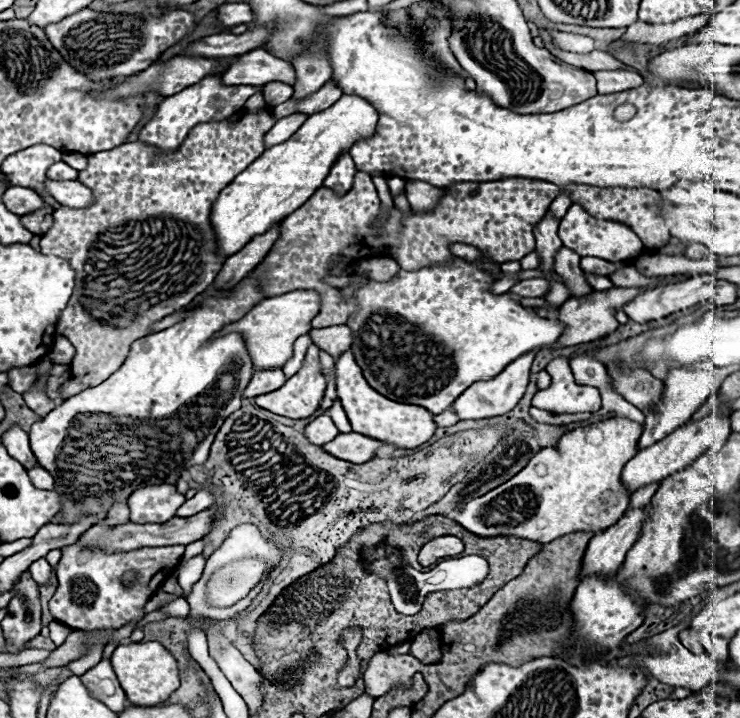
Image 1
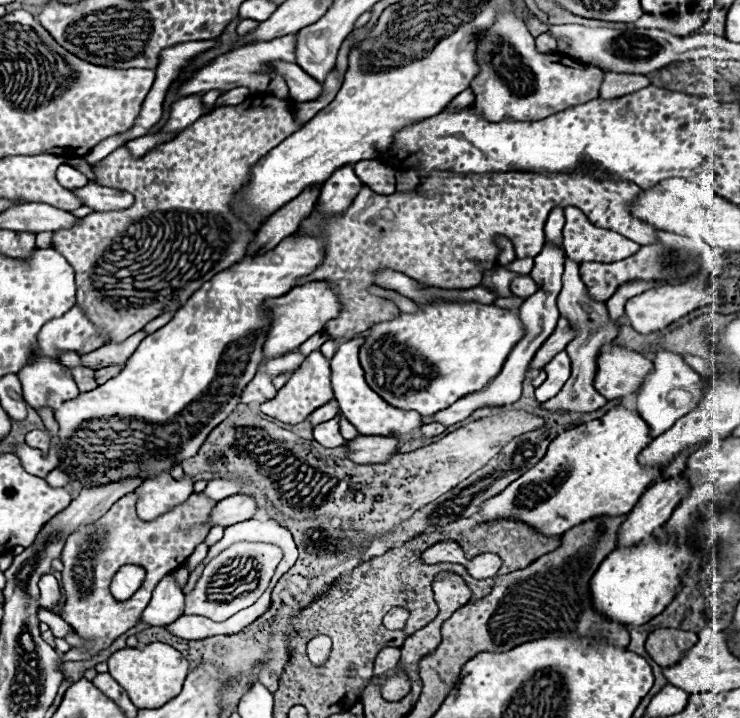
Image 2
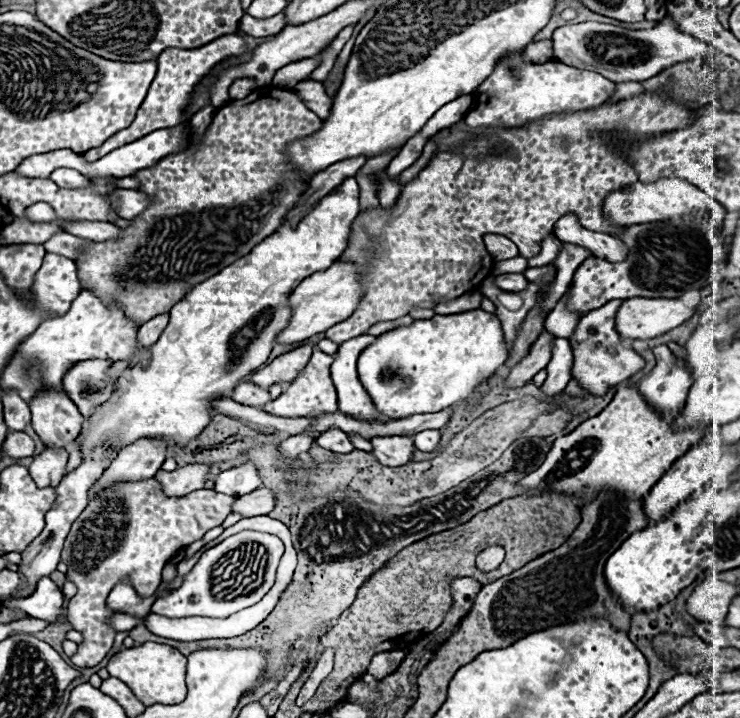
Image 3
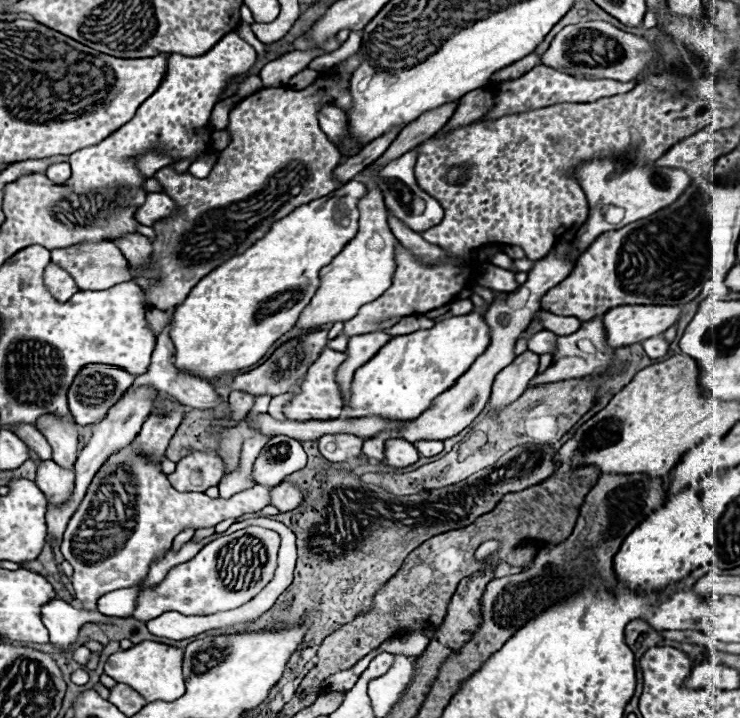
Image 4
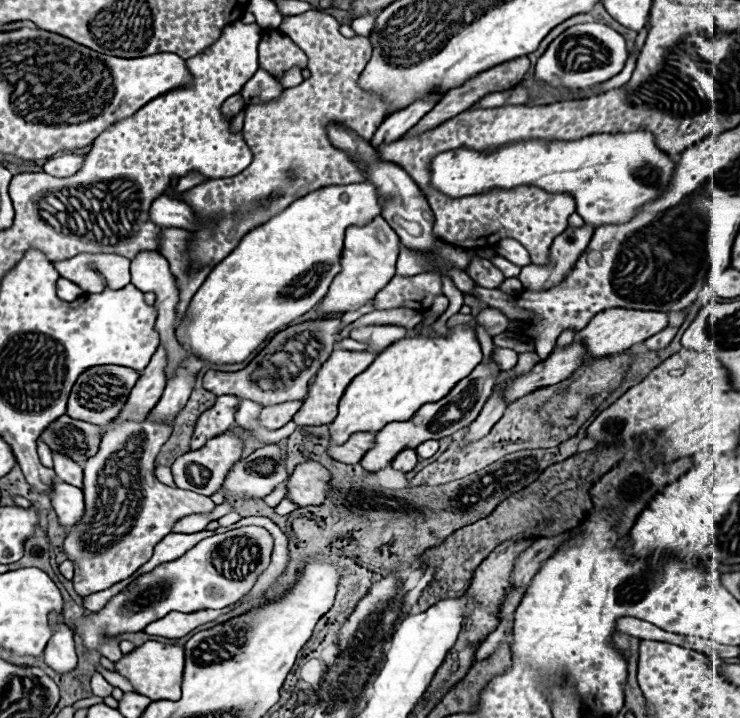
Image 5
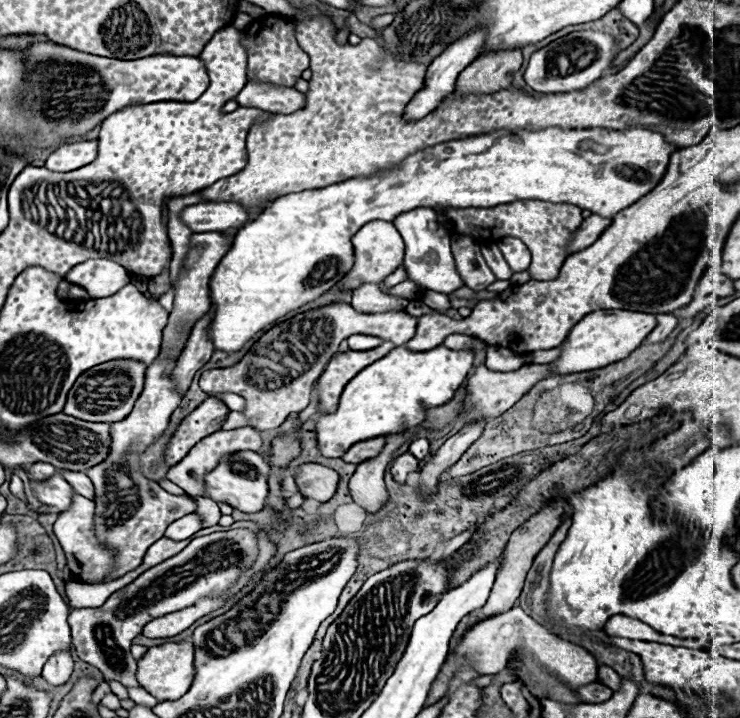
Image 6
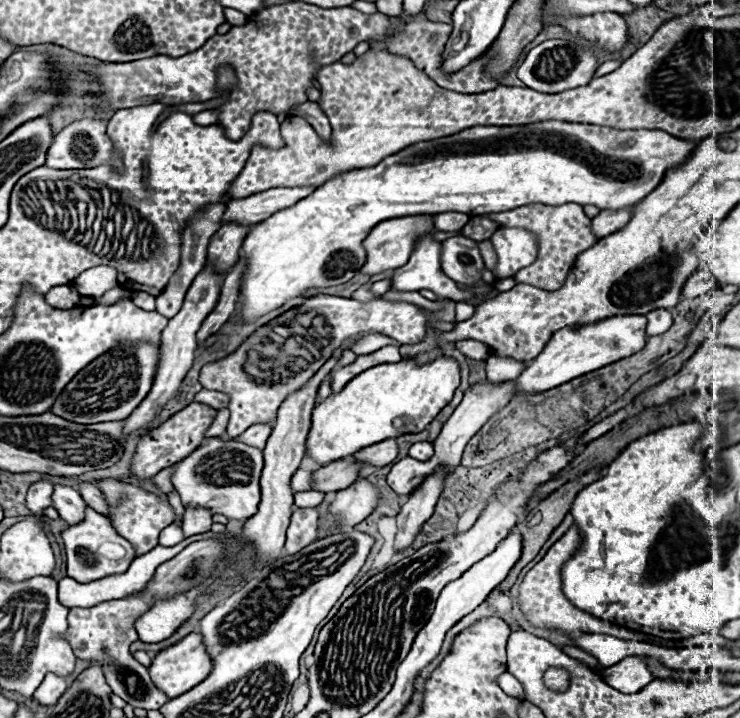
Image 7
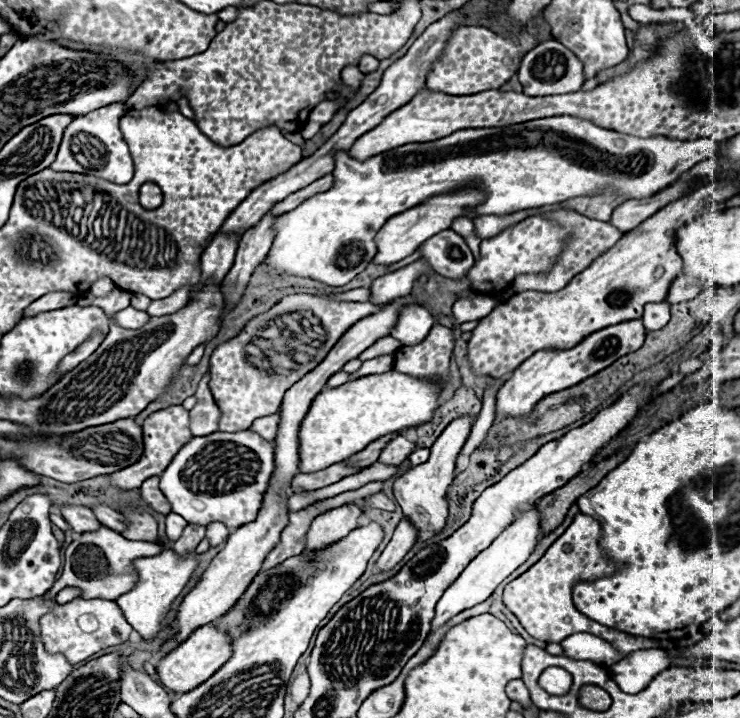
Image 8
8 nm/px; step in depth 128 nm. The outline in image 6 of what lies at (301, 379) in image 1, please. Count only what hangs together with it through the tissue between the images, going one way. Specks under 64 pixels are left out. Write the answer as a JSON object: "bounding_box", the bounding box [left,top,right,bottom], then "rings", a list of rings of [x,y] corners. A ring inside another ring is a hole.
{"bounding_box":[318,342,396,414],"rings":[[[382,342],[378,348],[372,348],[366,352],[348,350],[346,354],[336,354],[326,364],[326,368],[318,380],[318,398],[320,398],[318,414],[334,412],[338,406],[338,398],[344,392],[348,380],[352,380],[352,376],[356,376],[368,364],[380,360],[380,356],[386,356],[392,348],[396,348],[396,346]]]}

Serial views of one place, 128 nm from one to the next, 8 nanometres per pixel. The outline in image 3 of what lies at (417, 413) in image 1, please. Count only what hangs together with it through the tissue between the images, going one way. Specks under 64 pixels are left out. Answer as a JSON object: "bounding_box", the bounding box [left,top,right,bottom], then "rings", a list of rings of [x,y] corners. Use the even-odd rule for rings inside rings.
{"bounding_box":[332,334,386,420],"rings":[[[370,334],[346,340],[344,344],[340,344],[336,360],[332,364],[332,380],[338,392],[340,412],[354,418],[364,418],[364,420],[372,420],[376,416],[386,418],[374,410],[374,404],[370,402],[370,396],[366,394],[356,374],[360,352],[368,348],[372,340],[376,340],[376,336],[370,336]]]}

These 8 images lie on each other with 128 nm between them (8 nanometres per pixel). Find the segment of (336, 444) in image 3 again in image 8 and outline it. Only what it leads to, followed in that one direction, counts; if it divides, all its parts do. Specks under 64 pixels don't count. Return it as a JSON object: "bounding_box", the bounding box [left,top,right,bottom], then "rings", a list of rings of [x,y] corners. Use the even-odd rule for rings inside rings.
{"bounding_box":[380,436,416,466],"rings":[[[396,436],[380,454],[380,462],[390,464],[390,466],[400,466],[414,450],[416,450],[416,442],[406,440],[404,436]]]}

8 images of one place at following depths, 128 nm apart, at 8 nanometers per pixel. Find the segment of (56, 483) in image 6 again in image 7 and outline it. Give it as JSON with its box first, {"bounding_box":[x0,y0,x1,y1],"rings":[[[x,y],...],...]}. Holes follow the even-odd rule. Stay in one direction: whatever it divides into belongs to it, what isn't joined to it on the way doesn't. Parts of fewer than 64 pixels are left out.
{"bounding_box":[52,486,86,524],"rings":[[[54,486],[52,494],[52,506],[58,510],[60,518],[68,524],[78,524],[78,520],[84,518],[86,502],[82,500],[80,492],[68,486]]]}

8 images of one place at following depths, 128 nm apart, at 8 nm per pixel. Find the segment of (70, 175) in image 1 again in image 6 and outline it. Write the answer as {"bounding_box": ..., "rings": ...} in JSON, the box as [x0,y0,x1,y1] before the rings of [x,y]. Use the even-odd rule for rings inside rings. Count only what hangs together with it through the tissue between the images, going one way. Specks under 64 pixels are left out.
{"bounding_box":[46,140,98,172],"rings":[[[96,140],[62,144],[46,158],[46,168],[52,172],[70,172],[96,160],[96,154],[98,154]]]}

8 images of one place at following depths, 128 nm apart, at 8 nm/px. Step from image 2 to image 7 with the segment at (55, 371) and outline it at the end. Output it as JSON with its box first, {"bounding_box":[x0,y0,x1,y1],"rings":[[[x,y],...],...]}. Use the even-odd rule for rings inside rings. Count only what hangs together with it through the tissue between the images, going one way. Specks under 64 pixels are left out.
{"bounding_box":[78,484,110,516],"rings":[[[80,484],[78,490],[80,490],[82,498],[86,500],[86,504],[88,504],[90,508],[96,508],[96,512],[100,512],[102,516],[110,516],[108,502],[106,502],[104,494],[102,494],[96,486],[92,486],[92,484]]]}

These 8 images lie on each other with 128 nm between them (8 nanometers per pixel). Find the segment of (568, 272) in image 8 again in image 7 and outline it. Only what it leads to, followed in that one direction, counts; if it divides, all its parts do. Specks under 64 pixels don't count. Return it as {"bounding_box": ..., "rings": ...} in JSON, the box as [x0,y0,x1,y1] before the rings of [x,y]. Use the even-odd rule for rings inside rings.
{"bounding_box":[486,204,600,290],"rings":[[[528,204],[520,206],[508,212],[496,212],[486,214],[486,218],[498,222],[500,226],[510,228],[530,228],[540,238],[540,250],[538,258],[530,268],[524,268],[518,272],[516,282],[518,284],[532,284],[536,288],[544,290],[556,290],[564,284],[572,264],[576,262],[576,256],[596,244],[600,238],[592,232],[592,220],[584,214],[580,204],[562,204],[562,206],[546,206],[546,204]]]}

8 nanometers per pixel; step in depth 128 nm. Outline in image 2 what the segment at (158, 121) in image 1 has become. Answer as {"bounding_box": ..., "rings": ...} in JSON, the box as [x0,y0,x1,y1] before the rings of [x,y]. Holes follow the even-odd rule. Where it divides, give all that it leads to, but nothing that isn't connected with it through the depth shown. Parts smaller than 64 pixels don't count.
{"bounding_box":[162,86,250,134],"rings":[[[244,86],[234,88],[234,90],[228,90],[226,94],[222,94],[222,96],[216,100],[216,104],[214,104],[212,108],[220,108],[220,106],[236,106],[236,104],[240,104],[248,94],[250,94],[250,92],[248,92],[248,88],[244,88]],[[192,94],[188,98],[182,98],[182,100],[172,104],[170,118],[168,118],[168,122],[166,122],[166,126],[162,130],[180,134],[186,126],[190,126],[192,122],[196,122],[200,116],[204,116],[208,112],[210,110],[206,110],[202,106],[202,102],[200,102],[200,94]]]}

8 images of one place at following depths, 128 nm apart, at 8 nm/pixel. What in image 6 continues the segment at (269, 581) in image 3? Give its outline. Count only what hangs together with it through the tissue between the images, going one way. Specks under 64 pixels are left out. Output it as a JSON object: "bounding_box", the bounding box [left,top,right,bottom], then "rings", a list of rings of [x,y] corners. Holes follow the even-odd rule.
{"bounding_box":[68,528,256,688],"rings":[[[240,528],[194,538],[182,552],[140,574],[126,588],[114,592],[100,608],[74,608],[68,622],[72,624],[72,644],[76,654],[84,662],[96,666],[104,674],[104,680],[116,680],[126,688],[138,688],[138,664],[130,654],[130,646],[132,640],[142,634],[144,624],[152,618],[188,608],[204,596],[224,594],[240,570],[254,562],[256,554],[256,532],[252,530]]]}

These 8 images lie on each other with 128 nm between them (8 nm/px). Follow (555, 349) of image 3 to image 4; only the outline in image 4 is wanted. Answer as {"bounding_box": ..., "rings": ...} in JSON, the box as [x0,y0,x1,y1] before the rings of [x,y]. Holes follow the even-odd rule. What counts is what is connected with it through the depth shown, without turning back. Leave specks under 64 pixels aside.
{"bounding_box":[528,330,556,354],"rings":[[[542,330],[542,332],[528,338],[528,346],[536,354],[544,354],[544,352],[554,354],[554,340],[556,340],[556,334],[552,334],[548,330]]]}

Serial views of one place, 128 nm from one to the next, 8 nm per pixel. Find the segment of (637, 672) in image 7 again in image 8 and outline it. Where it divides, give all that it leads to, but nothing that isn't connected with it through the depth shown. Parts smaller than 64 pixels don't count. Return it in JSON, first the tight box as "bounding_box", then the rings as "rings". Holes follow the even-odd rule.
{"bounding_box":[610,650,674,692],"rings":[[[638,650],[632,652],[626,660],[612,664],[610,674],[622,688],[622,692],[638,692],[642,690],[652,676],[662,672],[672,664],[674,656],[666,650]]]}

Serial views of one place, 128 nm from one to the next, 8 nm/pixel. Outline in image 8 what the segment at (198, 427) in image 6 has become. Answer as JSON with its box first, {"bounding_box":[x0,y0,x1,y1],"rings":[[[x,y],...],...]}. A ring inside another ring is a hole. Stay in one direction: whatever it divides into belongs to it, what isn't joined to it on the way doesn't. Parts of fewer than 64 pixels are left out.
{"bounding_box":[108,406,192,490],"rings":[[[170,406],[170,408],[164,408],[164,410],[158,410],[158,412],[150,414],[144,420],[142,428],[144,428],[144,454],[142,454],[140,462],[108,476],[110,486],[114,486],[118,490],[136,490],[136,488],[140,488],[140,484],[144,480],[148,480],[152,476],[160,476],[164,472],[164,468],[172,462],[176,452],[192,438],[188,412],[182,406]]]}

